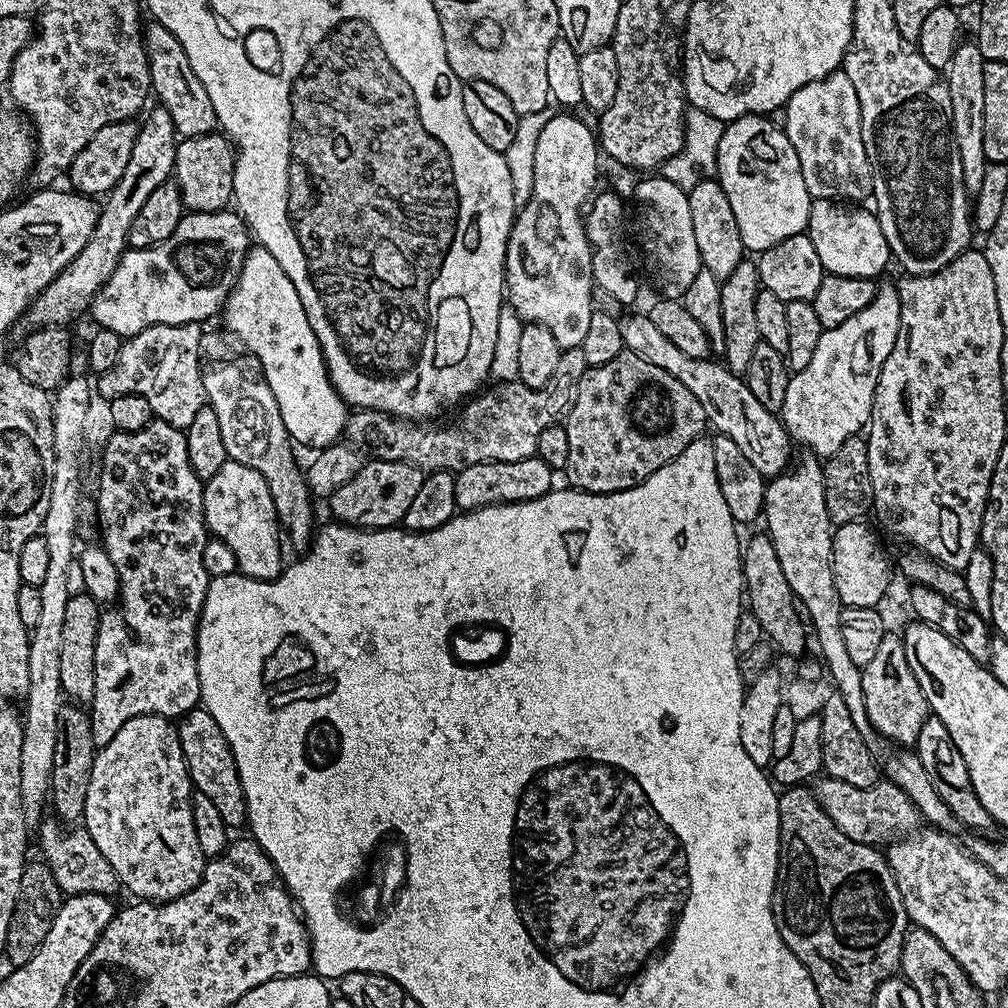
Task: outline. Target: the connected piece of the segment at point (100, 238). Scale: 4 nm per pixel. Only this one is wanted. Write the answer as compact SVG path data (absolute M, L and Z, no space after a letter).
M152 107L147 109L149 112L144 125L141 123L137 127L134 150L130 150L130 162L126 162L126 170L122 178L118 178L116 185L107 192L99 205L90 242L82 246L74 262L63 268L58 278L47 284L28 305L28 310L22 317L25 329L66 326L74 316L80 316L83 312L85 315L91 309L93 298L98 294L98 290L102 290L102 286L106 286L110 274L114 274L118 262L128 248L130 226L138 210L142 210L146 198L150 198L152 191L162 186L162 182L166 182L173 175L178 143L176 127L165 108Z

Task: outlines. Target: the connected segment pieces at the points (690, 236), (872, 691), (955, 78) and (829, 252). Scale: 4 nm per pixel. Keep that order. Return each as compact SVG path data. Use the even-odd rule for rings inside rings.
M652 174L649 180L636 184L636 200L644 215L644 244L650 255L656 259L656 268L664 275L660 288L665 297L683 298L690 282L701 268L698 242L694 239L694 222L690 218L688 194L662 174Z
M892 630L885 631L882 643L874 653L874 658L861 667L862 695L866 697L866 714L874 729L885 741L893 740L896 746L912 746L918 738L922 724L930 715L922 686L906 662L906 646L899 635Z
M964 42L954 50L954 58L946 70L948 89L950 90L950 106L952 107L952 133L958 146L958 158L962 158L964 181L968 184L969 193L975 194L978 186L982 186L982 174L986 174L989 164L982 150L982 50L978 50L975 42Z
M813 200L806 234L810 242L814 242L814 251L818 253L825 273L850 278L876 278L890 264L886 234L882 234L875 211L868 209L867 212L864 206L839 200Z

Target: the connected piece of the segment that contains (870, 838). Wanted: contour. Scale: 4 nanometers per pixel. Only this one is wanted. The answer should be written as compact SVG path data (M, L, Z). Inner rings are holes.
M824 774L815 781L814 791L822 810L826 810L826 814L830 814L838 830L842 830L846 838L854 838L854 842L887 846L915 833L918 828L916 823L921 823L922 820L914 802L910 802L904 791L890 783L887 778L880 779L869 788L859 788L850 786L850 782L842 782Z

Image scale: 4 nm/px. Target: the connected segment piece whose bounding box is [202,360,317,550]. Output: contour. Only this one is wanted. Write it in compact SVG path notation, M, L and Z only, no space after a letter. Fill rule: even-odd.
M216 360L211 363L212 364L205 363L202 368L204 374L204 395L206 397L207 407L212 408L214 410L214 414L218 414L218 427L222 430L222 443L226 445L226 454L228 455L228 459L233 460L234 462L242 462L242 466L250 466L250 470L258 470L258 474L262 474L262 478L266 478L266 486L270 486L270 498L274 498L276 519L279 520L281 529L286 533L287 539L288 536L292 539L294 547L300 548L299 550L307 549L312 543L314 529L317 527L316 520L312 517L312 504L314 505L314 497L308 487L305 473L302 471L302 468L299 468L299 466L296 465L296 460L292 457L292 448L294 449L294 444L288 435L286 426L282 422L282 414L278 410L278 402L274 398L274 394L270 390L270 386L264 383L263 379L256 377L255 380L254 377L247 376L247 374L239 368L239 363L229 362L227 360Z

